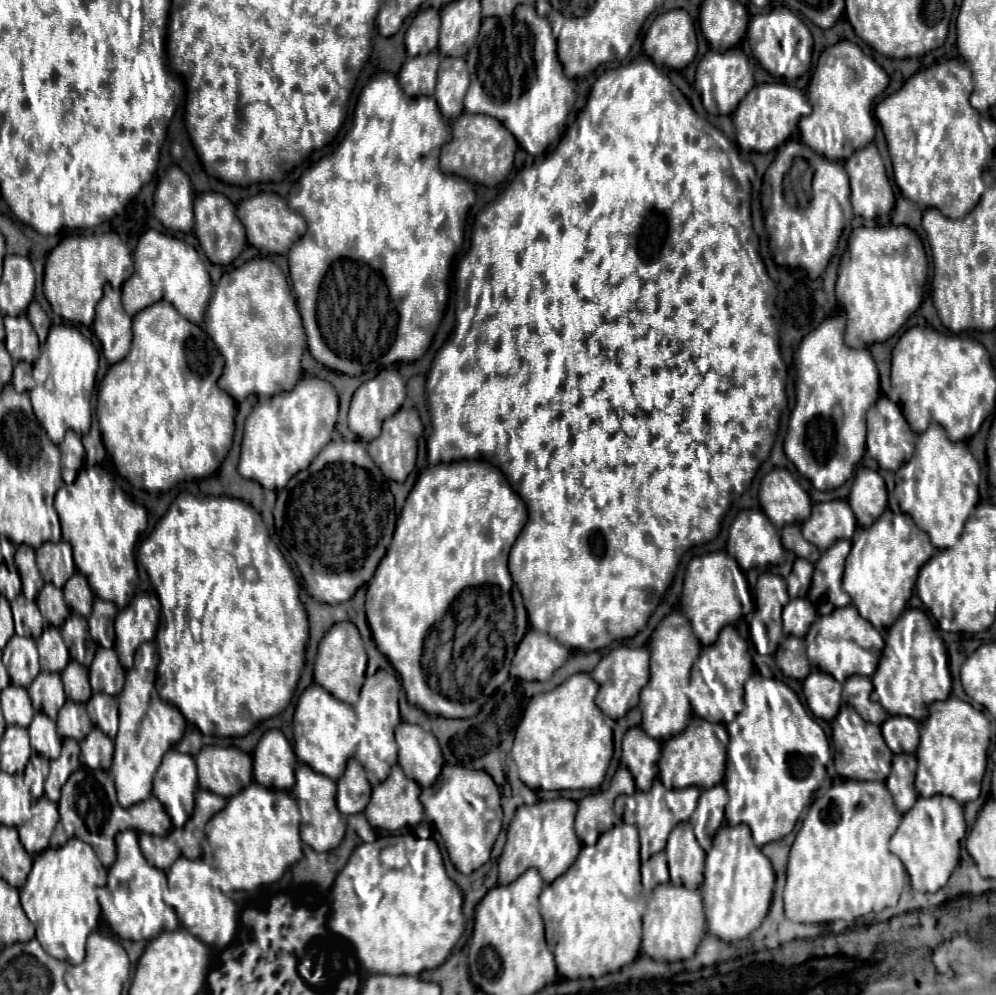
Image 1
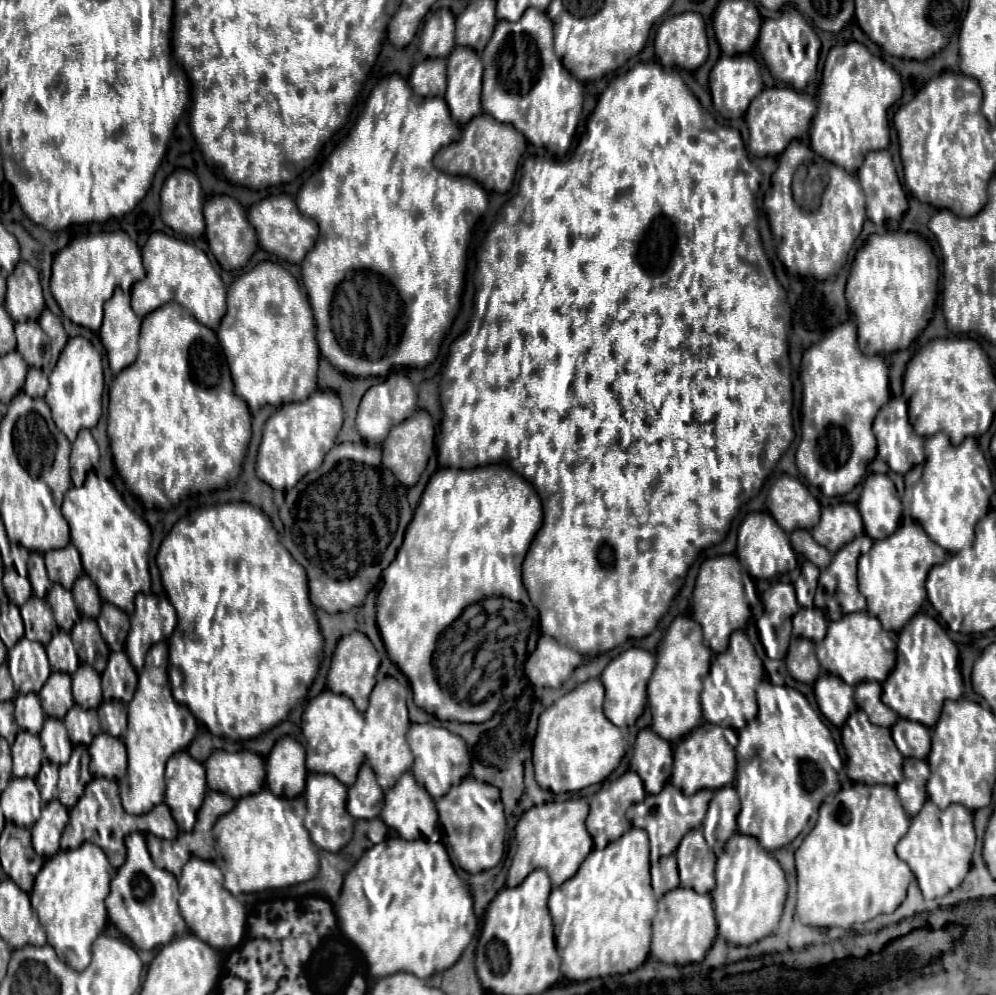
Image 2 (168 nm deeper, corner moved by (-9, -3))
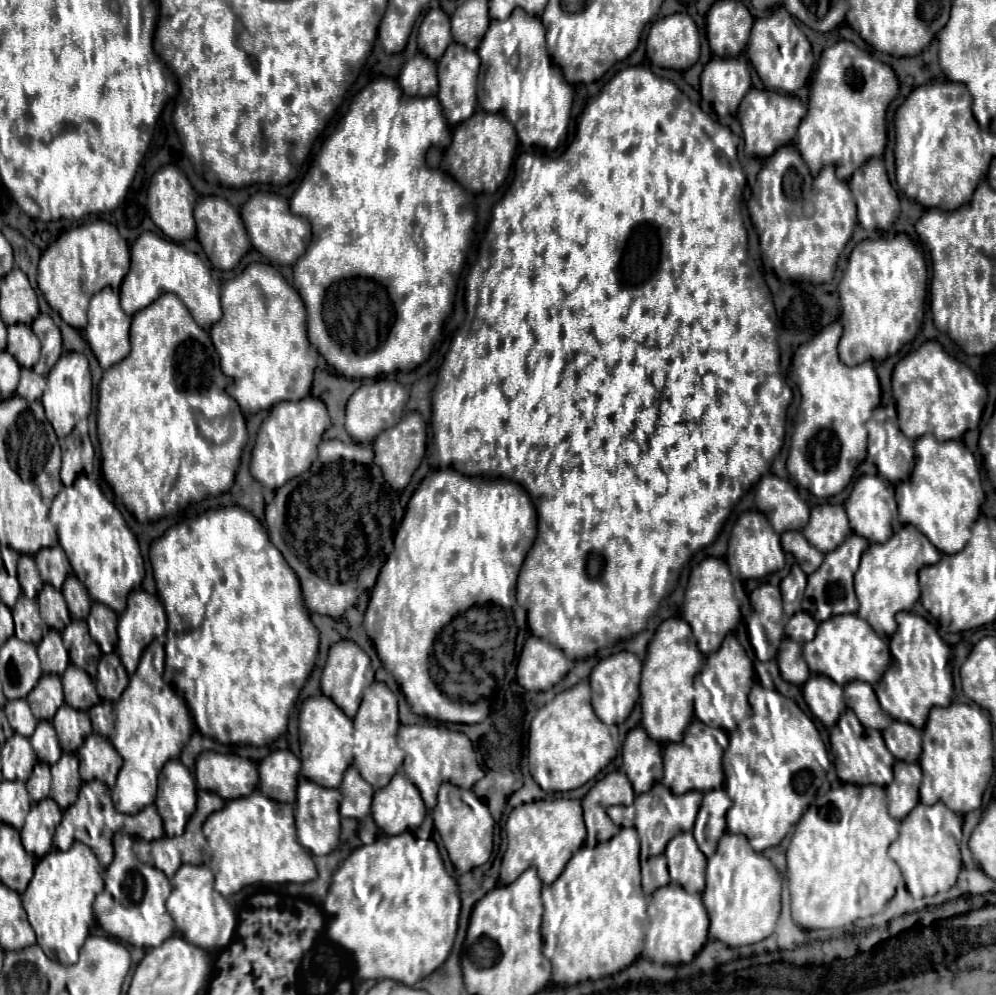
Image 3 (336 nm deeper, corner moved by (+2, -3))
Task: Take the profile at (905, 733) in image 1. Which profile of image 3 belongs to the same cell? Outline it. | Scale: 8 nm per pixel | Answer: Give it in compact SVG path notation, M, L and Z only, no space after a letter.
M893 721L885 731L883 739L895 759L905 763L917 763L921 755L921 731L909 723Z

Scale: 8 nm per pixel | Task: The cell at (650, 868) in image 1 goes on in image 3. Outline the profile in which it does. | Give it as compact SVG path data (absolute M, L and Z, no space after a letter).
M657 855L657 857L645 859L643 865L641 865L641 873L643 873L643 891L649 897L655 889L659 889L659 887L669 883L665 855Z

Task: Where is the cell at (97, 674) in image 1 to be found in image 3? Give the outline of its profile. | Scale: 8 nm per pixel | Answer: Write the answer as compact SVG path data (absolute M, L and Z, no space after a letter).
M117 653L103 655L99 661L99 673L95 679L99 697L107 699L107 701L117 701L121 697L121 693L125 691L127 683L129 683L129 677L127 677L127 671L125 671L119 655Z

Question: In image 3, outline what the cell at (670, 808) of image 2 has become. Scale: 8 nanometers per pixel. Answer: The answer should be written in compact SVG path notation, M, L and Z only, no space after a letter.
M655 783L651 791L636 797L633 805L627 807L624 827L635 827L640 839L640 861L649 857L661 855L665 851L665 843L681 833L693 829L699 805L703 795L699 791L689 791L685 795L673 795L663 783Z

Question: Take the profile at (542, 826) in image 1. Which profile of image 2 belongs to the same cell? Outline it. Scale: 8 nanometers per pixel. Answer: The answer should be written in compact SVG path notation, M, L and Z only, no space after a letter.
M570 799L562 803L552 801L528 809L516 825L518 849L508 869L506 885L518 887L526 879L526 875L534 869L546 869L556 887L562 885L566 879L570 879L592 851L592 837L584 825L586 817L588 817L588 803L584 799Z

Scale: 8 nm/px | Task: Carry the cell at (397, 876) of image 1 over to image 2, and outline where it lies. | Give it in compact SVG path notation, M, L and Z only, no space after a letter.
M394 837L372 845L346 875L334 909L344 935L348 935L348 939L352 939L352 943L356 943L356 947L364 953L370 975L376 979L394 975L396 971L408 971L426 979L432 973L450 969L468 947L478 927L470 889L466 881L456 875L446 847L424 839L406 841Z

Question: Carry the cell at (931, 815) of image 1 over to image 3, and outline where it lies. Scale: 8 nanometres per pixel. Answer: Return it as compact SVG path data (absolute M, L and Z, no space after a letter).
M919 803L903 821L899 839L889 847L889 855L899 865L905 885L915 899L931 897L941 891L949 891L961 871L961 817L951 813L943 803L923 805Z

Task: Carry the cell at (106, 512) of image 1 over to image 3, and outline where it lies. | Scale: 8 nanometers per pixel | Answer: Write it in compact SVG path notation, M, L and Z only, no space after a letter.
M79 475L71 487L63 487L49 509L49 519L57 527L59 545L69 557L73 574L85 583L89 597L111 607L115 613L125 611L127 596L143 580L140 548L115 505L101 493L99 485Z

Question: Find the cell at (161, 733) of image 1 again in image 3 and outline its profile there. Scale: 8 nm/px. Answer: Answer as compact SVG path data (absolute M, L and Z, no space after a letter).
M153 641L143 651L141 663L139 663L137 671L131 675L129 685L123 691L121 699L114 703L115 733L111 737L111 743L117 749L117 753L123 757L123 767L117 775L115 787L111 789L111 799L115 803L115 809L121 813L137 813L143 807L154 803L157 795L157 777L159 777L161 767L171 757L181 755L181 749L185 747L185 743L189 741L189 737L193 733L193 721L189 715L189 707L187 707L185 699L181 699L181 695L177 695L177 691L173 691L173 687L169 683L165 683L163 671L165 671L165 649L163 649L163 643Z

